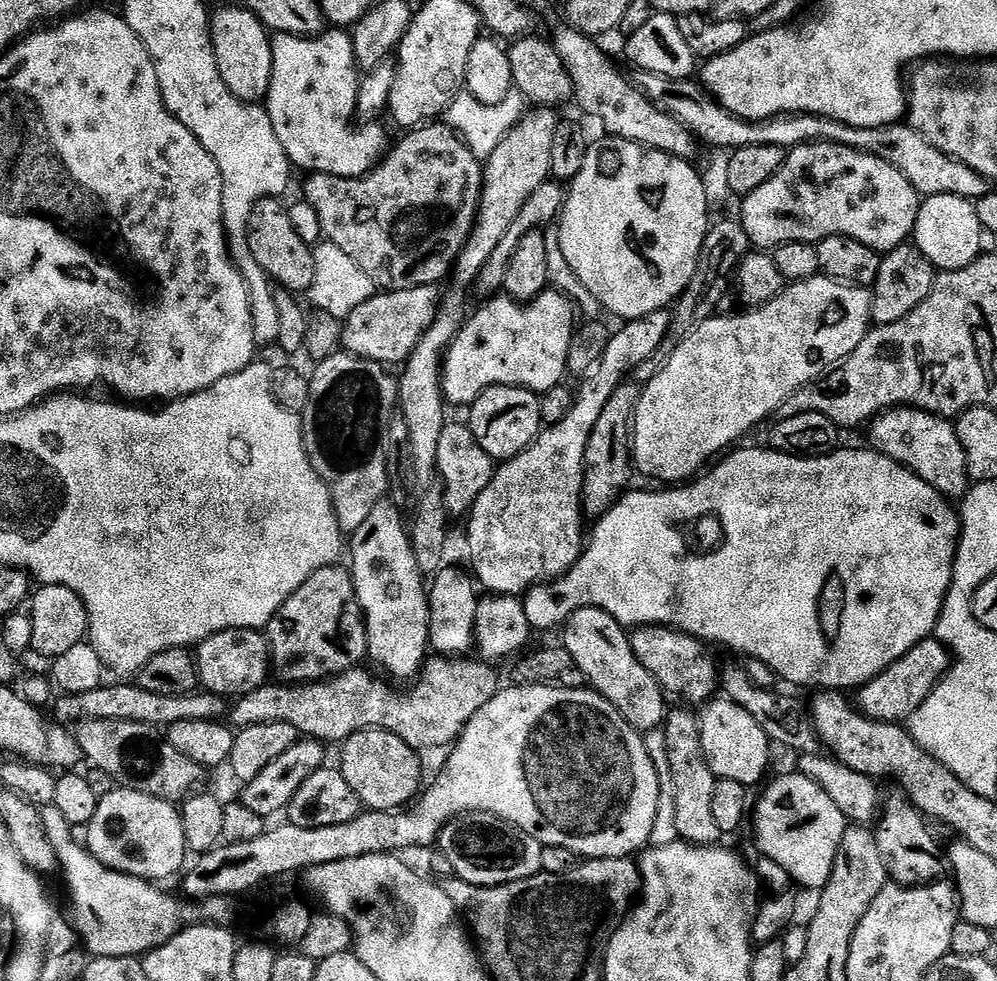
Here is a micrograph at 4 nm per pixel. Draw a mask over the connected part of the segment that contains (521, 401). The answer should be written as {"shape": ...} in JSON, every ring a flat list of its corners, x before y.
{"shape":[[498,386,487,388,470,406,472,412,466,417,474,438,486,454,496,462,513,460,522,450,526,450,542,431,540,418,540,396,528,388]]}

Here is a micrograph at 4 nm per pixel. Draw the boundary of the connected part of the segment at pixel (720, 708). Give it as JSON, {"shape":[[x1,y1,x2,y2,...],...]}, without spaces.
{"shape":[[713,698,703,705,698,719,702,750,717,780,742,782,745,786,753,786,752,784,758,783,763,778,774,748,766,730,758,726,758,722,751,714,746,714,746,710,742,710,742,706,738,706,732,700]]}

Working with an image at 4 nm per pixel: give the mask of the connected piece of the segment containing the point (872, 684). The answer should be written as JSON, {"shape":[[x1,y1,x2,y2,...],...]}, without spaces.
{"shape":[[929,638,918,642,898,662,886,666,882,674,878,674,870,682,861,684,858,689,858,707,864,715,879,724,903,725,911,721,912,715,930,698,930,694,936,689,936,684,948,673,950,667,950,653,942,641]]}

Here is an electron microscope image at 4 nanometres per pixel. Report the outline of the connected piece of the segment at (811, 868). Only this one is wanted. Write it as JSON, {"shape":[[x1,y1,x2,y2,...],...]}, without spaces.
{"shape":[[799,774,780,776,761,794,757,804,755,801,754,816,755,812,756,844,764,851,761,853,767,859,778,862,778,866,782,866,782,870,786,870,786,874,790,874,797,885,823,890,828,884,846,827,842,810,838,810,838,806,834,806,830,794,826,794,826,790,822,790,822,786,810,782,810,778,805,776]]}

